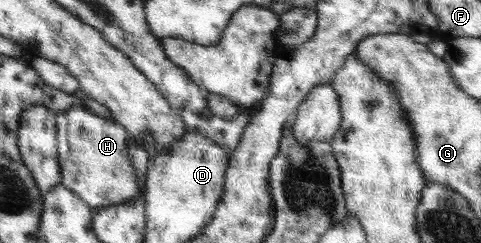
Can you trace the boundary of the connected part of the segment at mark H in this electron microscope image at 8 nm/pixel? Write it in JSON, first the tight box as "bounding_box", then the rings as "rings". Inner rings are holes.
{"bounding_box":[56,106,140,207],"rings":[[[84,106],[56,112],[57,162],[61,186],[72,190],[91,207],[119,205],[139,196],[140,184],[132,169],[128,131],[113,118],[102,118]]]}

